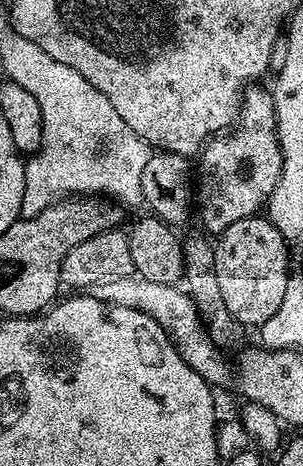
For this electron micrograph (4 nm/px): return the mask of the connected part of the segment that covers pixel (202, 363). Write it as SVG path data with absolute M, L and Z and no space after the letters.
M132 275L92 285L89 293L98 301L104 301L117 307L136 309L157 319L157 323L167 332L171 342L185 359L185 363L189 363L189 367L193 367L193 371L197 371L197 375L204 377L212 386L218 387L227 377L227 365L219 358L220 350L207 333L207 326L203 324L203 318L199 316L199 309L190 292L183 290L182 293L179 289L181 288L175 285L151 283L143 277Z

